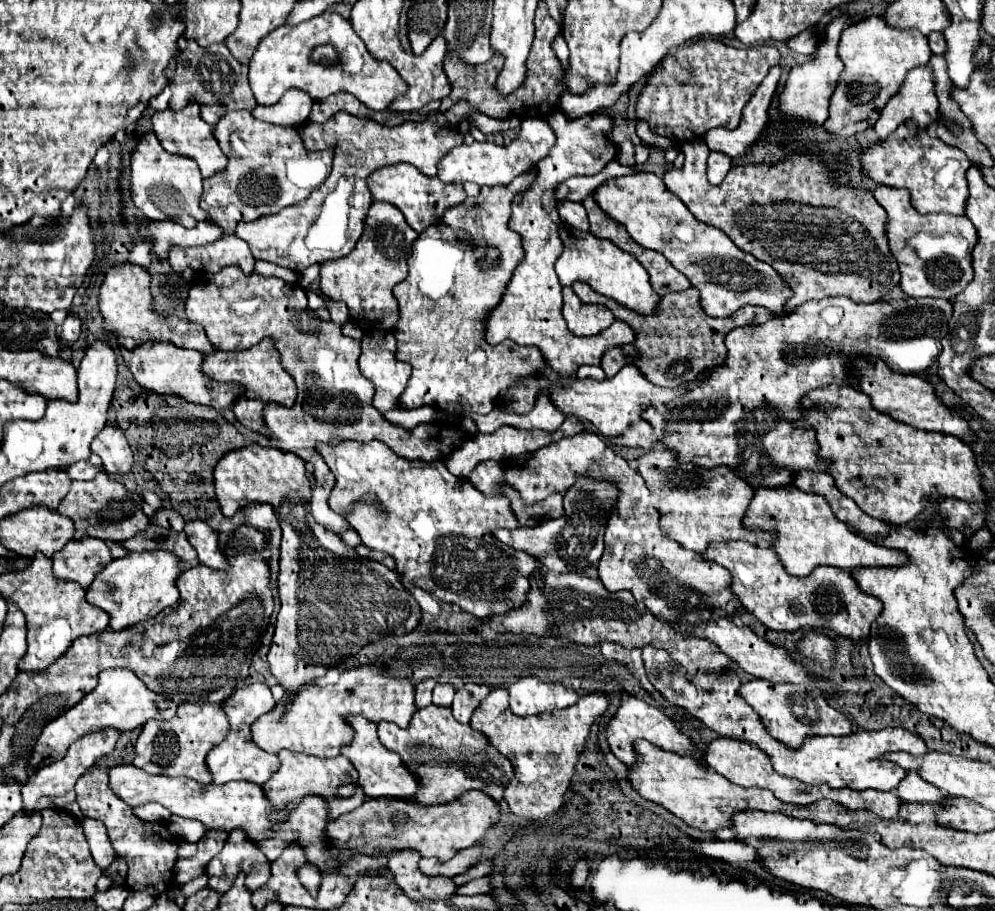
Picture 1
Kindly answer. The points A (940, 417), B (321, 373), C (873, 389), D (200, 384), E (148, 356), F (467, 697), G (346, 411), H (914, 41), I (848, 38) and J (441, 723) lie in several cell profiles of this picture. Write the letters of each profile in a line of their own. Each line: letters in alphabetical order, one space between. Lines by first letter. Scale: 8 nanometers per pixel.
A C
B G
D E
F
H I
J

